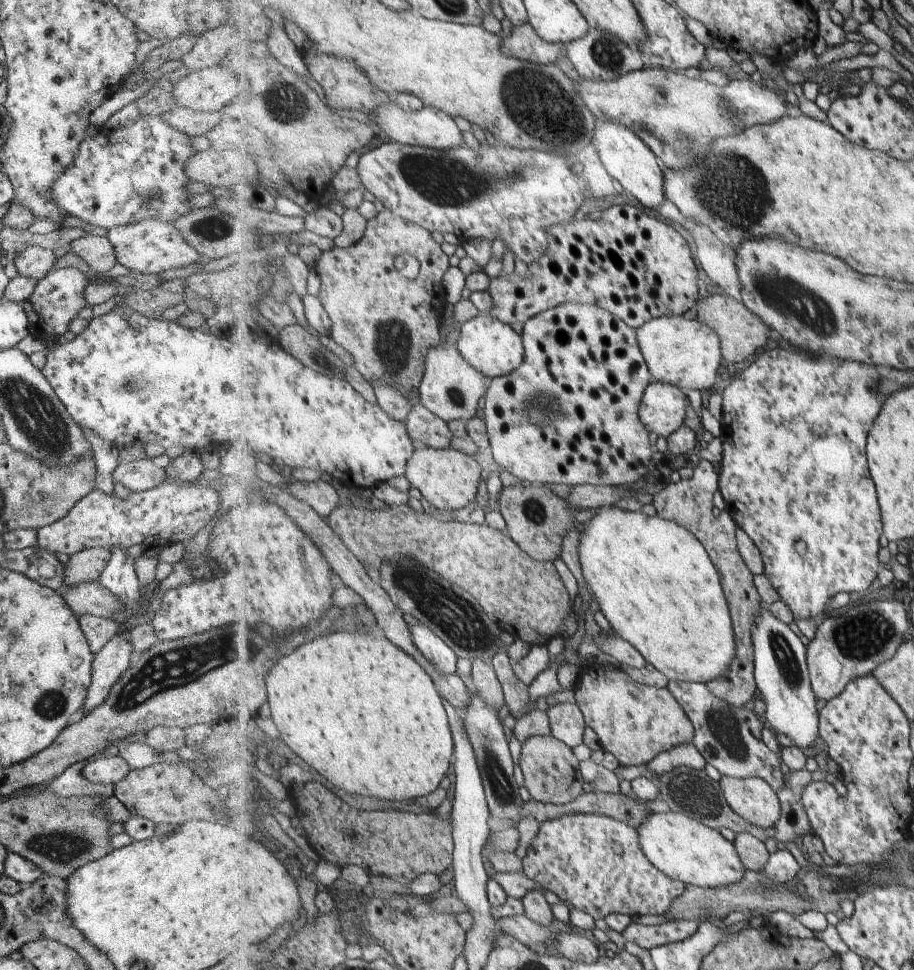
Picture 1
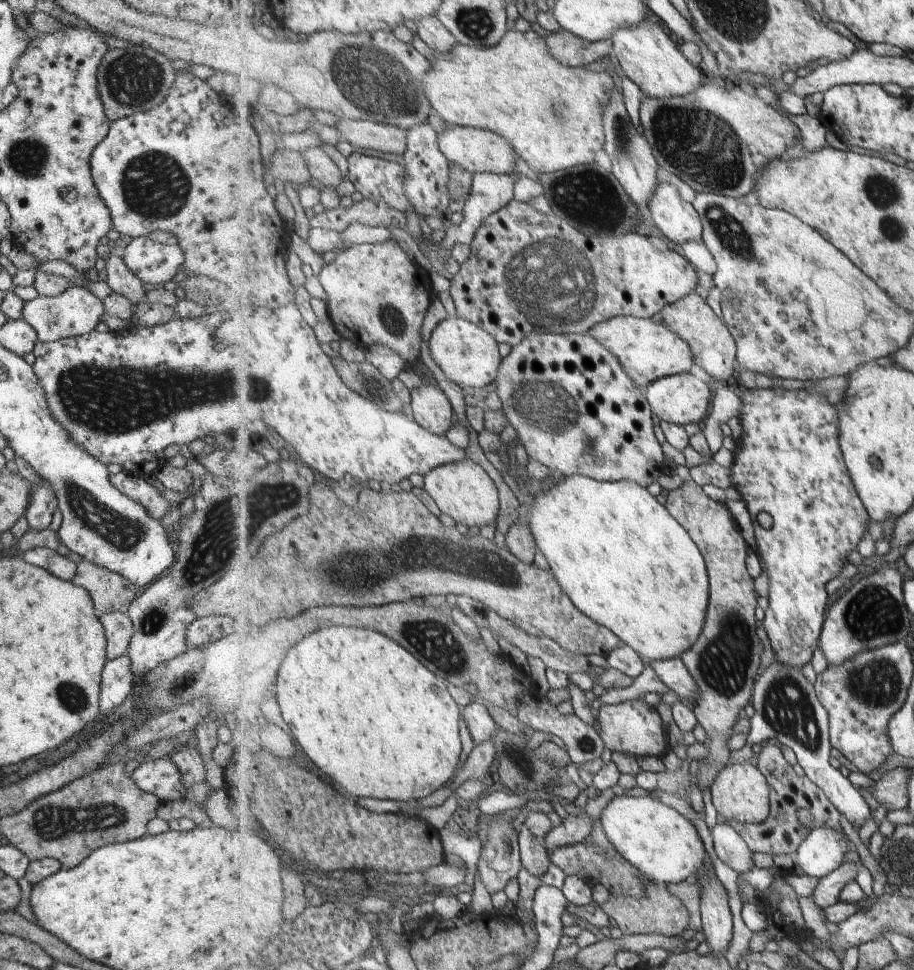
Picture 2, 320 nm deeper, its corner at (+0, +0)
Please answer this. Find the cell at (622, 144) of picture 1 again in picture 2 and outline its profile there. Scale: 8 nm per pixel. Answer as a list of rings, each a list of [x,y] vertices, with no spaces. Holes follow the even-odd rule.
[[[659,183],[647,208],[651,224],[660,238],[677,244],[704,238],[704,224],[696,206],[683,200],[675,186]]]

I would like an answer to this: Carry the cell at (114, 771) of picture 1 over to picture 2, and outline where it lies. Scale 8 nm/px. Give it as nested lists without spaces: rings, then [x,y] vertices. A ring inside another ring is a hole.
[[[155,758],[135,767],[131,780],[143,792],[154,794],[160,802],[185,799],[188,790],[181,773],[170,758]]]

